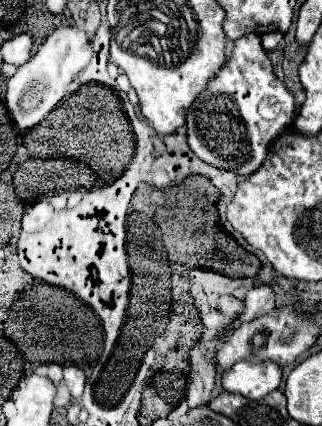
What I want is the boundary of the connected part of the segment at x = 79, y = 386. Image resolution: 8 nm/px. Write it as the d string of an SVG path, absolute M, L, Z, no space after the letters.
M66 366L64 368L64 384L68 386L70 394L74 398L80 398L82 396L82 390L84 390L84 372L78 368L78 366Z

